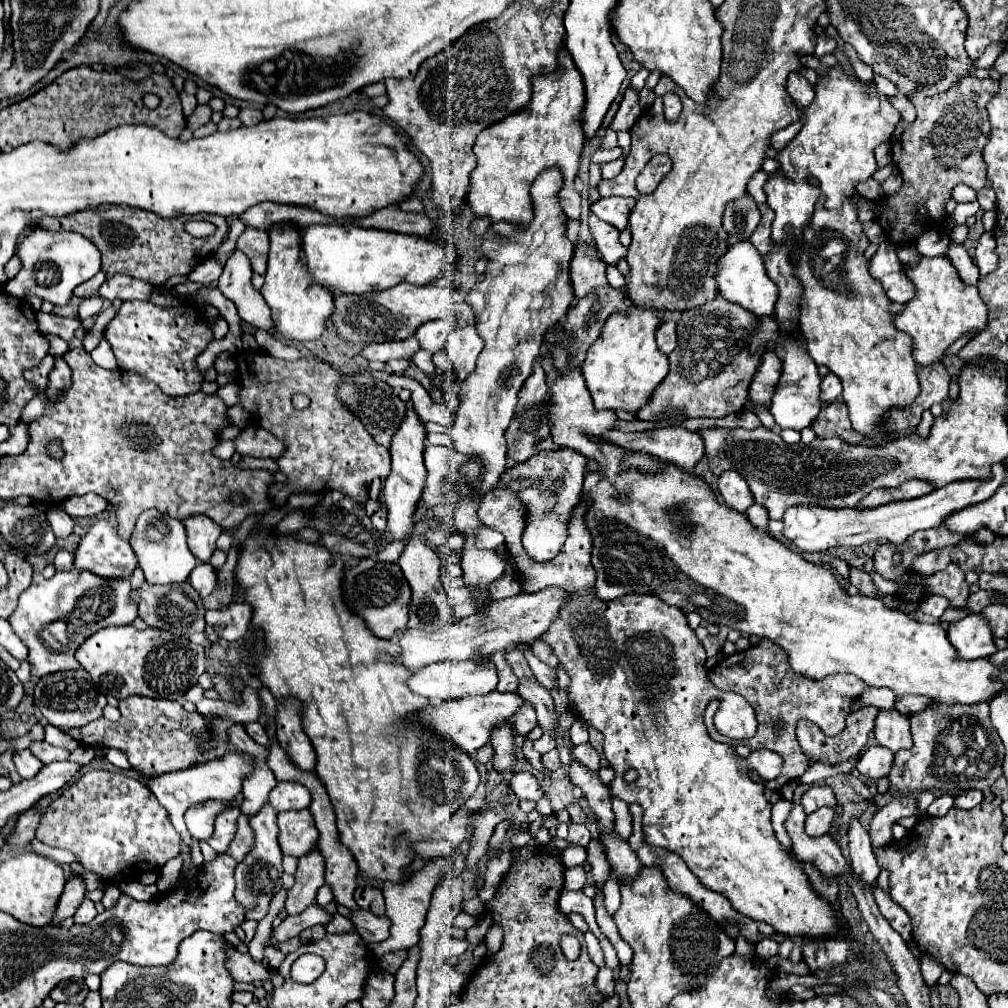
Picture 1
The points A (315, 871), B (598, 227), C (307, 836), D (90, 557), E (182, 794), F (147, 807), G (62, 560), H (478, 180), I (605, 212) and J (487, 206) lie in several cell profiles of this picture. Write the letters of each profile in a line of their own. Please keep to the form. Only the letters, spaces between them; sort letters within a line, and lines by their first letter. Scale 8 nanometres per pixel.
A
B
C
D
E
F
G
H J
I

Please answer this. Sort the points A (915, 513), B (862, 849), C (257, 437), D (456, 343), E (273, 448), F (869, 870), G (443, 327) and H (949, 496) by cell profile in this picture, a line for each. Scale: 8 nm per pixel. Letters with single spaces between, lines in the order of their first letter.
A H
B F
C E
D
G

